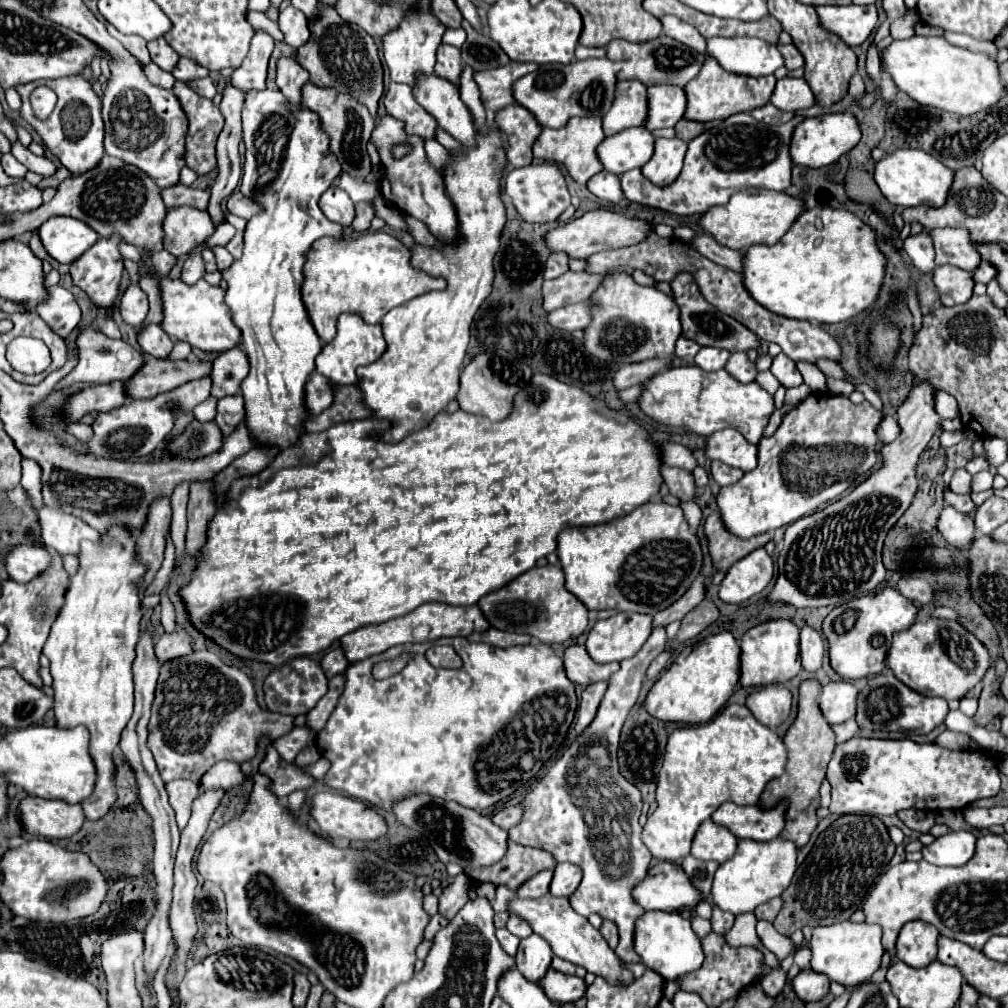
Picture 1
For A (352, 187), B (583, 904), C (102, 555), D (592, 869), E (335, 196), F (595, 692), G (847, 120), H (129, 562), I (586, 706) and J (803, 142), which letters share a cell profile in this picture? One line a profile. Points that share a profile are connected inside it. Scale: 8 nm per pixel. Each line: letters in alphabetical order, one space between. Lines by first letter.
A
B D
C H
E
F I
G J

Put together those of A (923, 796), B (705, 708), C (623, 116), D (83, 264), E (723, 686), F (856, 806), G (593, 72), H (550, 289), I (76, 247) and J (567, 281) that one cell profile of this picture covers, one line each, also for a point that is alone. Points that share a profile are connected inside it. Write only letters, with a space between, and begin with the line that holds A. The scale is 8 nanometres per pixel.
A F
B E
C
D
G
H J
I

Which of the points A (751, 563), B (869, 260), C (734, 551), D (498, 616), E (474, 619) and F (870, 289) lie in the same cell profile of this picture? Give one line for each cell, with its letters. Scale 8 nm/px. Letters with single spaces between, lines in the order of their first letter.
A
B F
C
D
E

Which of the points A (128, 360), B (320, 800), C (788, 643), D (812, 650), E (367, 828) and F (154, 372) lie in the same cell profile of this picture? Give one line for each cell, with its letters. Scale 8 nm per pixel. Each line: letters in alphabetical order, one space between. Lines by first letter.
A
B E
C
D
F

